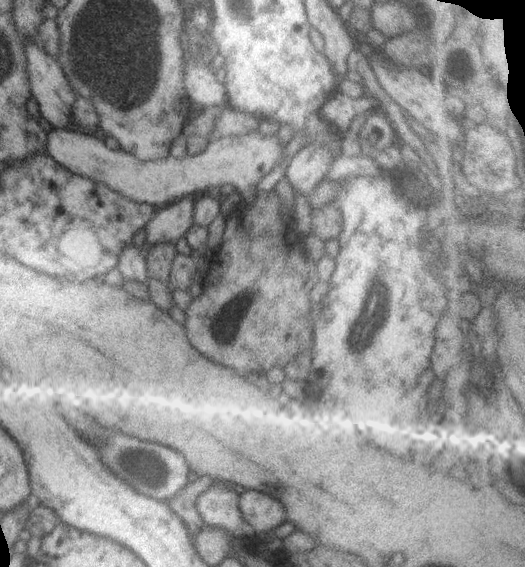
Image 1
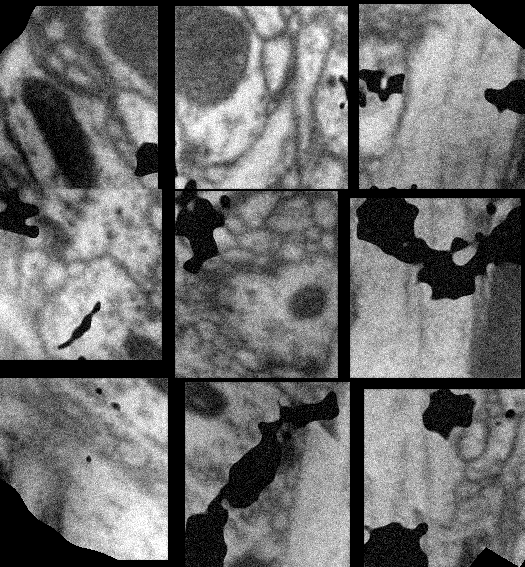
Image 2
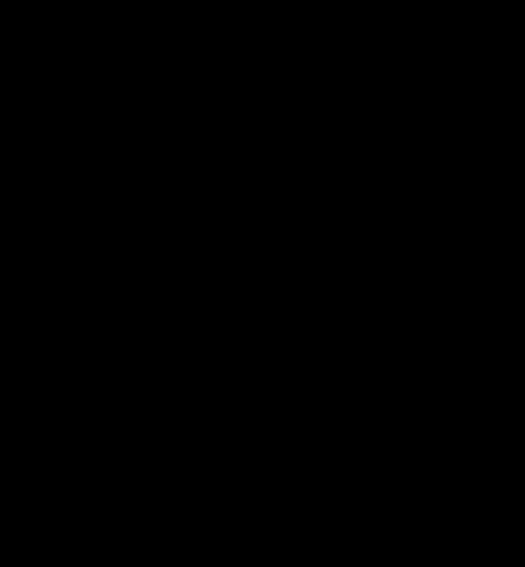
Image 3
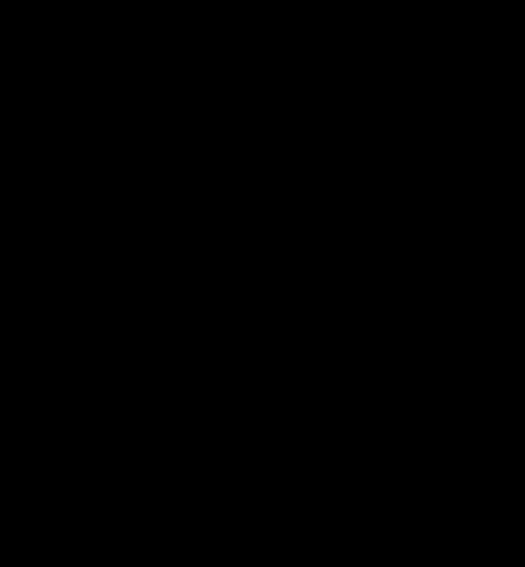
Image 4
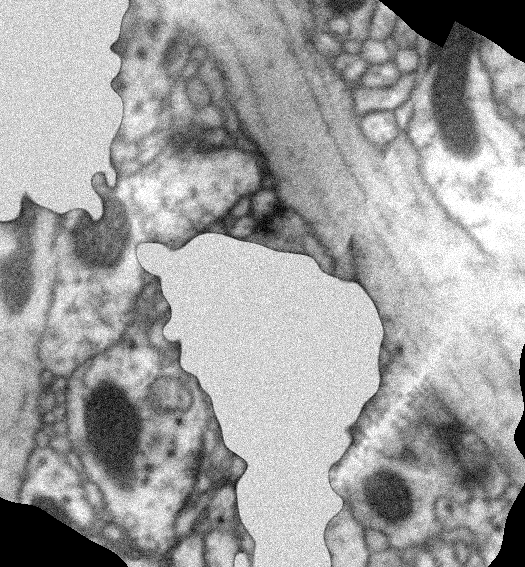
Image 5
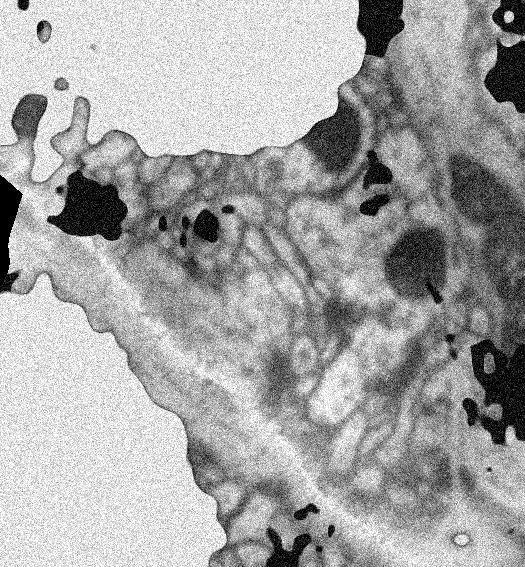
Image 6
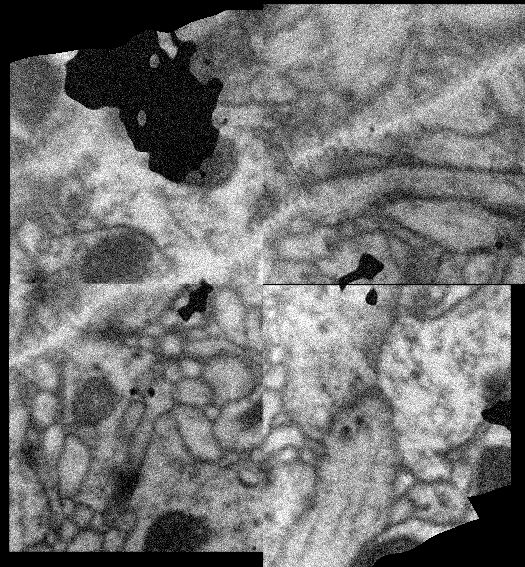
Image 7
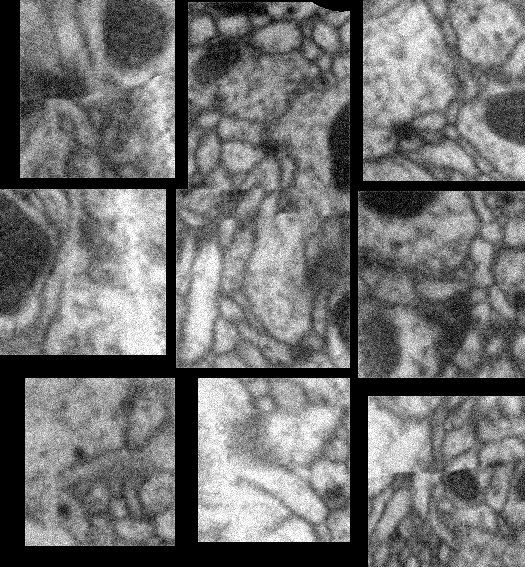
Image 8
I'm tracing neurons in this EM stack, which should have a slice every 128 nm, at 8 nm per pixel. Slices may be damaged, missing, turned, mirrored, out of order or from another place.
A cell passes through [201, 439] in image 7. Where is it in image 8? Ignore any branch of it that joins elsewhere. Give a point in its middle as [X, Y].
[237, 158]

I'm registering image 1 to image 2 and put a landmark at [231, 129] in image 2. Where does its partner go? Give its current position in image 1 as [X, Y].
[145, 129]

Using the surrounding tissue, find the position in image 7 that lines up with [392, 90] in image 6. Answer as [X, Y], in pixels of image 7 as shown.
[52, 225]

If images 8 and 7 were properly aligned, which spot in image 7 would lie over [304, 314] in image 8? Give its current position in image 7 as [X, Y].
[351, 525]

